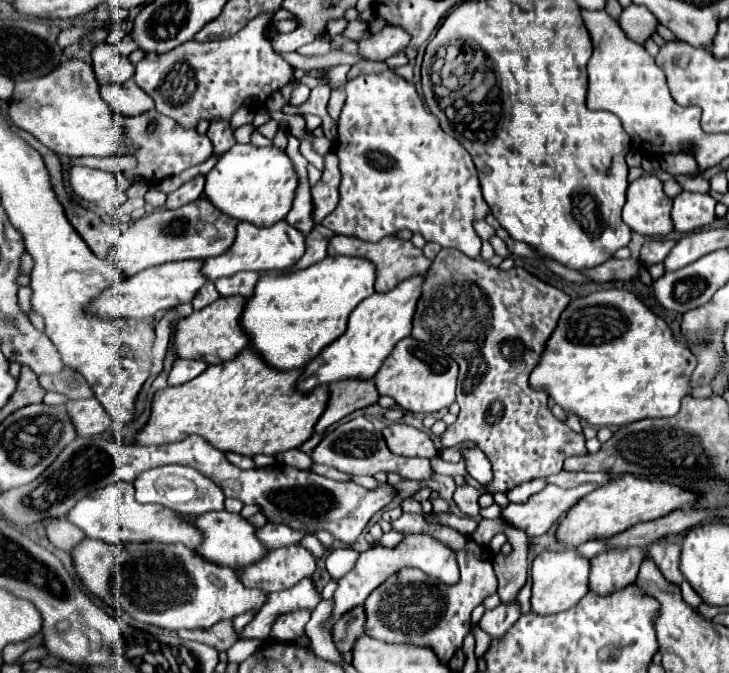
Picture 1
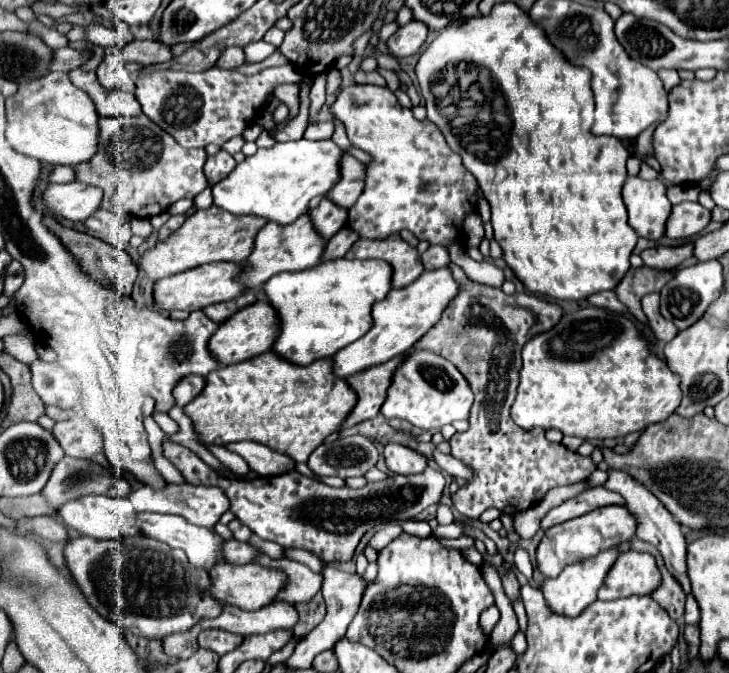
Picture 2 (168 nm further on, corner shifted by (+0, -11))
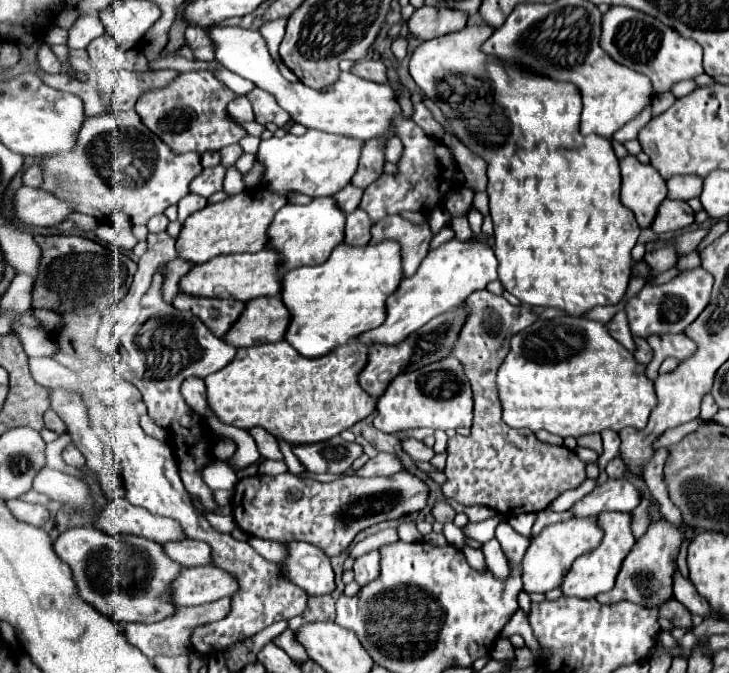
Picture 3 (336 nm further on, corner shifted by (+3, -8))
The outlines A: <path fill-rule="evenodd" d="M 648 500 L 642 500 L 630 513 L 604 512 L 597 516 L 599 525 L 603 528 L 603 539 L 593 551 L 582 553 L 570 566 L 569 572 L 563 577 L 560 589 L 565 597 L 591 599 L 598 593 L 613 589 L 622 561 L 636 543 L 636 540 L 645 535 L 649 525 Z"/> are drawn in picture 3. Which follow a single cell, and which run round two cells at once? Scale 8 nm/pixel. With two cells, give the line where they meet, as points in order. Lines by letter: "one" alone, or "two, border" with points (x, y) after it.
A: two, border (630, 513), (630, 530), (636, 539)

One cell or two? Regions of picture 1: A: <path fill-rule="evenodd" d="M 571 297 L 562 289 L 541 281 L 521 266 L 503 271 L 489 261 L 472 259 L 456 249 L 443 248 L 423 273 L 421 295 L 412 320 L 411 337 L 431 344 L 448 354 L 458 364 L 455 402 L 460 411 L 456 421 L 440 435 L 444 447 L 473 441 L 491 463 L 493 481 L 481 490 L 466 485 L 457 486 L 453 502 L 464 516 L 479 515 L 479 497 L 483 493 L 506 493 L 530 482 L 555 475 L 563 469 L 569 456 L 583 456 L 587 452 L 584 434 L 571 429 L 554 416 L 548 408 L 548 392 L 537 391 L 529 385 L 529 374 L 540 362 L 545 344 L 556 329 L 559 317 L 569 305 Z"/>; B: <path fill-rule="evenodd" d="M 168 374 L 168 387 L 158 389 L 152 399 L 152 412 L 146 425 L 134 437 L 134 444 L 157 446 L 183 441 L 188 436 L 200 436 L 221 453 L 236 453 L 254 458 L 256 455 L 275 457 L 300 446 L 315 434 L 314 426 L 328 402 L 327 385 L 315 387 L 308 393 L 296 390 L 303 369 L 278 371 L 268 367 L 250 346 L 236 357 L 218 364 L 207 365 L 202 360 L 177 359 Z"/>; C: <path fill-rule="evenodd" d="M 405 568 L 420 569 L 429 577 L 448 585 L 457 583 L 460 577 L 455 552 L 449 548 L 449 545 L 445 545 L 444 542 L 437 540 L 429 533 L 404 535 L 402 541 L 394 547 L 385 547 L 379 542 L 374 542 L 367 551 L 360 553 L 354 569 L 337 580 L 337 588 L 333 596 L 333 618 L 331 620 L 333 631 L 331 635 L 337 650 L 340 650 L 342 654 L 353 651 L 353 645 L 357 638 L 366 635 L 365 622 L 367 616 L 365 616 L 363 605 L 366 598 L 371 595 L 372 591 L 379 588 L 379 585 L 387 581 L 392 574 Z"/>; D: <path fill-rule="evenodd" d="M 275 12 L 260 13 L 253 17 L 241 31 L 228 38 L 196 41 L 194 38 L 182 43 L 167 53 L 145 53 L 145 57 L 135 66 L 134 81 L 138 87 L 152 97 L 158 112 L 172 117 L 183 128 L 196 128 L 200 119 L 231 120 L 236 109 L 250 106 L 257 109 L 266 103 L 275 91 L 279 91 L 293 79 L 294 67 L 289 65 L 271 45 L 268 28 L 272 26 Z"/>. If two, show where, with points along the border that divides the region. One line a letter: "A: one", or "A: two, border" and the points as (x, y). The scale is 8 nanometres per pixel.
A: one
B: two, border (208, 365), (202, 372), (186, 382), (169, 386)
C: two, border (362, 604), (360, 603), (350, 608), (333, 623)
D: one

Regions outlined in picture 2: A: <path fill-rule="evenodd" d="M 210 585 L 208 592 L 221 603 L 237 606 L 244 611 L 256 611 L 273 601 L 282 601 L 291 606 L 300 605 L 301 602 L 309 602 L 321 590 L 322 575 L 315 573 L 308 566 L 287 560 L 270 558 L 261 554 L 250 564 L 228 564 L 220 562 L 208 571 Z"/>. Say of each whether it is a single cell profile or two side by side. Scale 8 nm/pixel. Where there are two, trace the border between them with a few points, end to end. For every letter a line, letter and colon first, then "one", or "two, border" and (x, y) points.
A: two, border (253, 563), (277, 568), (286, 577), (285, 585), (274, 597), (275, 600)

